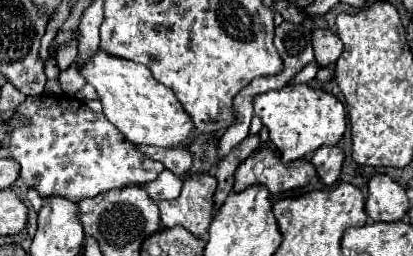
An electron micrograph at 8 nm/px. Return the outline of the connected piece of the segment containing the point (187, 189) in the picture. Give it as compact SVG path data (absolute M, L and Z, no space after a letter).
M196 173L186 177L178 199L158 203L162 225L180 225L192 235L204 239L214 217L214 191L216 177L208 173Z

